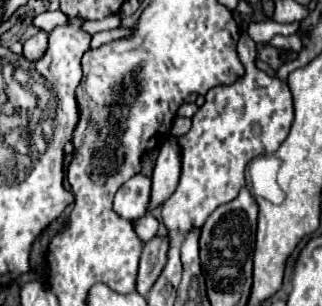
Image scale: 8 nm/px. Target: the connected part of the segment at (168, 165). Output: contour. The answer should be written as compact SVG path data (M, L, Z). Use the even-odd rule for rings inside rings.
M171 136L160 147L153 172L153 190L151 190L151 206L155 208L163 204L176 189L181 174L181 147L176 137Z

